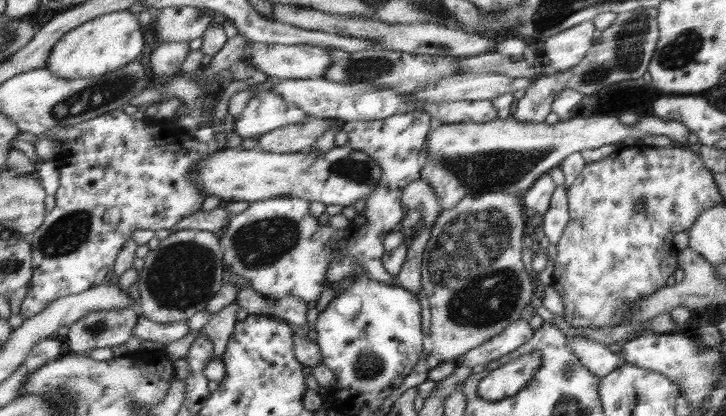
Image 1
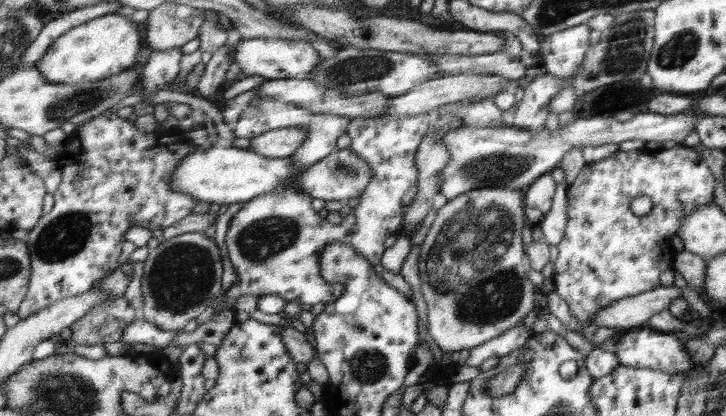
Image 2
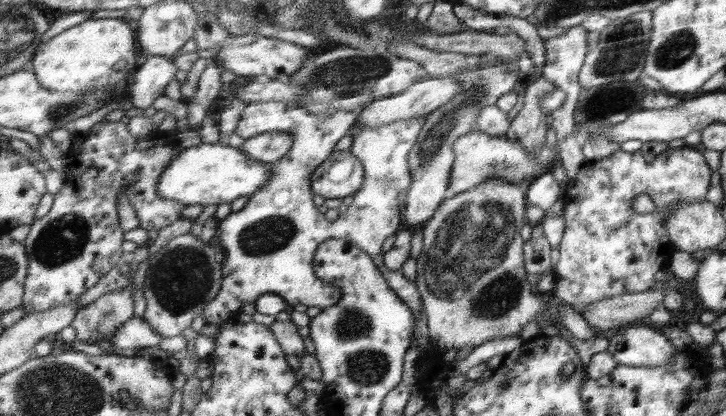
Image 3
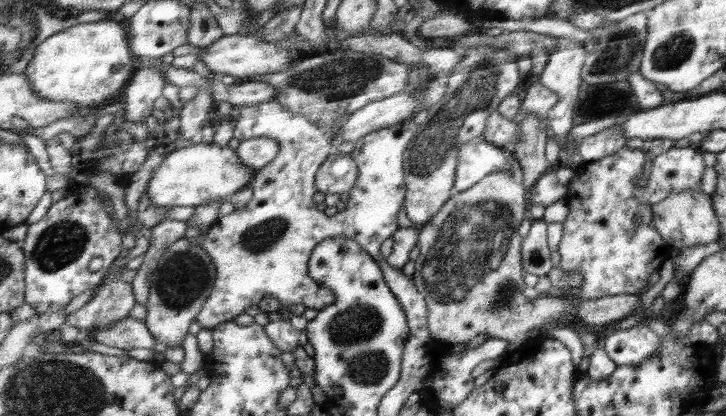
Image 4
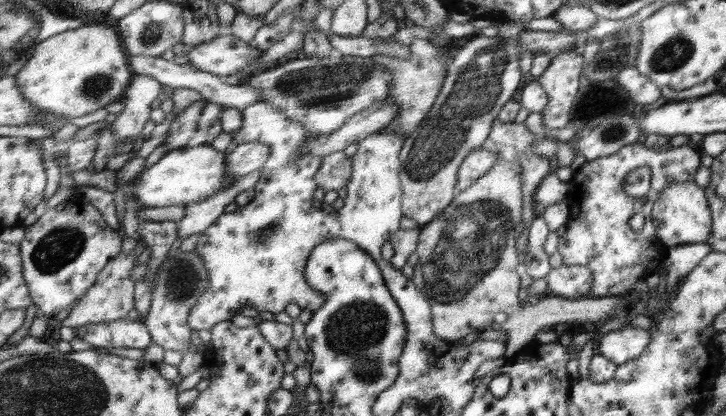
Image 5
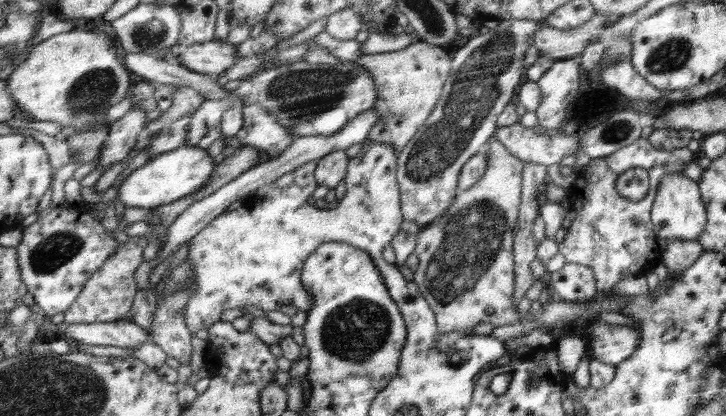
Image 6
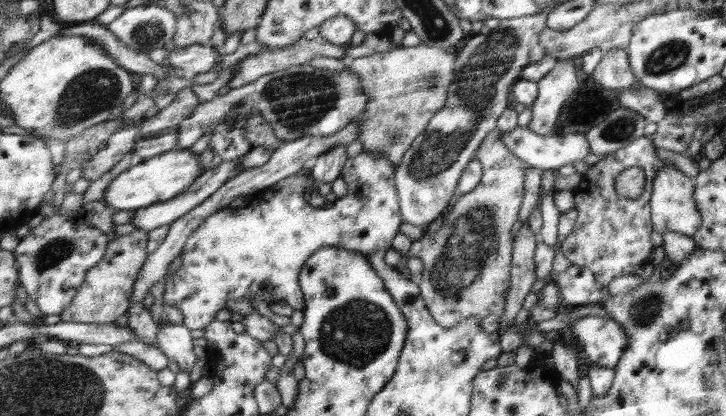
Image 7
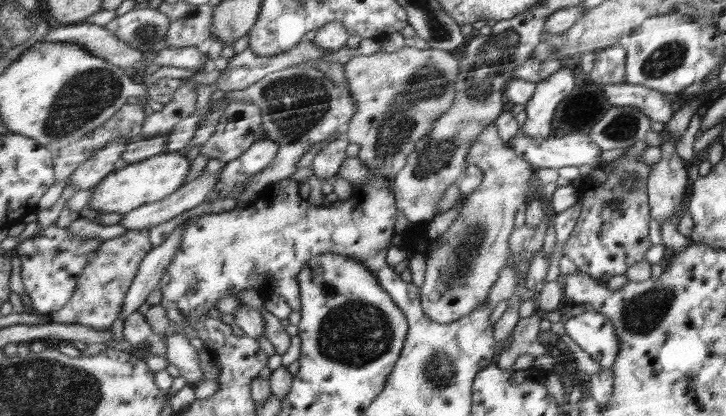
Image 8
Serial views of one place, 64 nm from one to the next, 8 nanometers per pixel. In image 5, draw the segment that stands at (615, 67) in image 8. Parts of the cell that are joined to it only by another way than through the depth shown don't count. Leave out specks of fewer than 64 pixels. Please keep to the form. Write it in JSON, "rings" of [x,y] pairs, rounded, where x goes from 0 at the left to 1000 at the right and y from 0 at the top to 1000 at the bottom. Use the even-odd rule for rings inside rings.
{"rings":[[[864,159],[846,188],[848,207],[857,207],[879,255],[901,250],[909,236],[909,209],[882,178],[873,159]]]}

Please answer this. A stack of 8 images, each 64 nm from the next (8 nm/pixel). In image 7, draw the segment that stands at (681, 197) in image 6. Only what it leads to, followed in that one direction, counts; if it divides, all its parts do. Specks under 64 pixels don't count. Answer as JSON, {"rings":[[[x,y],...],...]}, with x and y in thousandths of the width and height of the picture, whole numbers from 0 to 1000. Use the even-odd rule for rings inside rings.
{"rings":[[[923,399],[912,428],[906,428],[906,457],[901,457],[901,553],[909,563],[931,558],[950,577],[967,541],[967,522],[956,457],[959,438],[953,425],[934,413]]]}

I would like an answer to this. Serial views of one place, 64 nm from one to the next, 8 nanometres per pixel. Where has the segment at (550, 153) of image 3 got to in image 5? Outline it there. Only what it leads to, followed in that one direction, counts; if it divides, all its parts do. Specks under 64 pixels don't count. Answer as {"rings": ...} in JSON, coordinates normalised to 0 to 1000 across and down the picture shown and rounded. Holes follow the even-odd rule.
{"rings":[[[656,353],[650,358],[639,389],[634,392],[629,418],[627,462],[632,464],[647,452],[656,435],[661,433],[679,404],[686,382],[685,365]]]}

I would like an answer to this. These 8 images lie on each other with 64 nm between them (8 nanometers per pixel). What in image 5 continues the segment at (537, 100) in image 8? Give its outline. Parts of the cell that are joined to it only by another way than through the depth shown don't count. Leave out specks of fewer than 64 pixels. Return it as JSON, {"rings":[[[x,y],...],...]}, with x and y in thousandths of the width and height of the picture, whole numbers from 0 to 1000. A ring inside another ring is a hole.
{"rings":[[[785,118],[760,135],[753,168],[740,192],[755,226],[755,250],[744,269],[747,293],[755,308],[774,313],[785,298],[785,264],[799,216],[796,200],[804,156],[802,125]]]}

